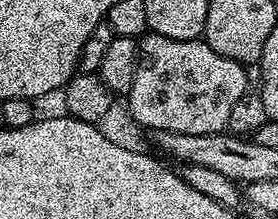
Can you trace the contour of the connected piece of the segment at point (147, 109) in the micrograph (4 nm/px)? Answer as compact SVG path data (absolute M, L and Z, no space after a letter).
M148 33L138 40L138 44L137 77L133 77L133 85L125 95L128 105L131 106L132 117L141 126L151 127L152 132L159 130L185 134L217 134L222 132L227 126L233 105L249 91L249 85L247 85L248 68L229 57L221 57L221 53L217 53L206 41L199 39L177 41L169 37Z

